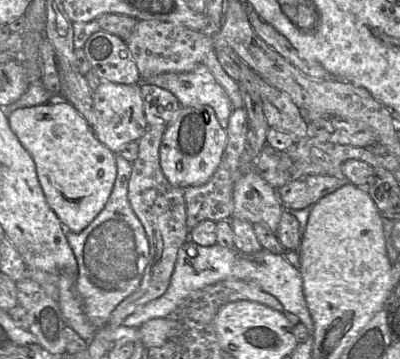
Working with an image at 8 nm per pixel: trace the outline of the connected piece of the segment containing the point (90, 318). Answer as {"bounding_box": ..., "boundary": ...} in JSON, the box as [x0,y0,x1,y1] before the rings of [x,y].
{"bounding_box":[59,155,150,342],"boundary":[[[116,155],[117,176],[112,192],[100,213],[81,232],[66,232],[66,237],[77,261],[77,273],[60,273],[59,307],[67,326],[73,328],[89,342],[97,330],[106,325],[112,311],[118,304],[134,293],[140,286],[149,262],[150,246],[144,226],[134,213],[128,200],[128,185],[132,173],[132,163]]]}

